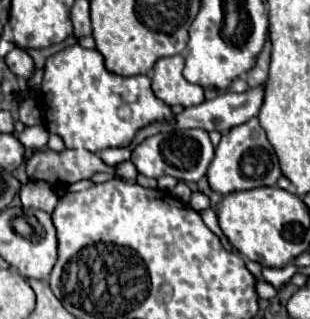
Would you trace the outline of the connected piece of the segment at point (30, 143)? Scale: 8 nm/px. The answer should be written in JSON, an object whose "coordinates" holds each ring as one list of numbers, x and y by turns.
{"coordinates":[[32,126,24,128,20,134,16,134,16,138,24,144,26,150,40,150,48,142,48,130,44,126]]}

